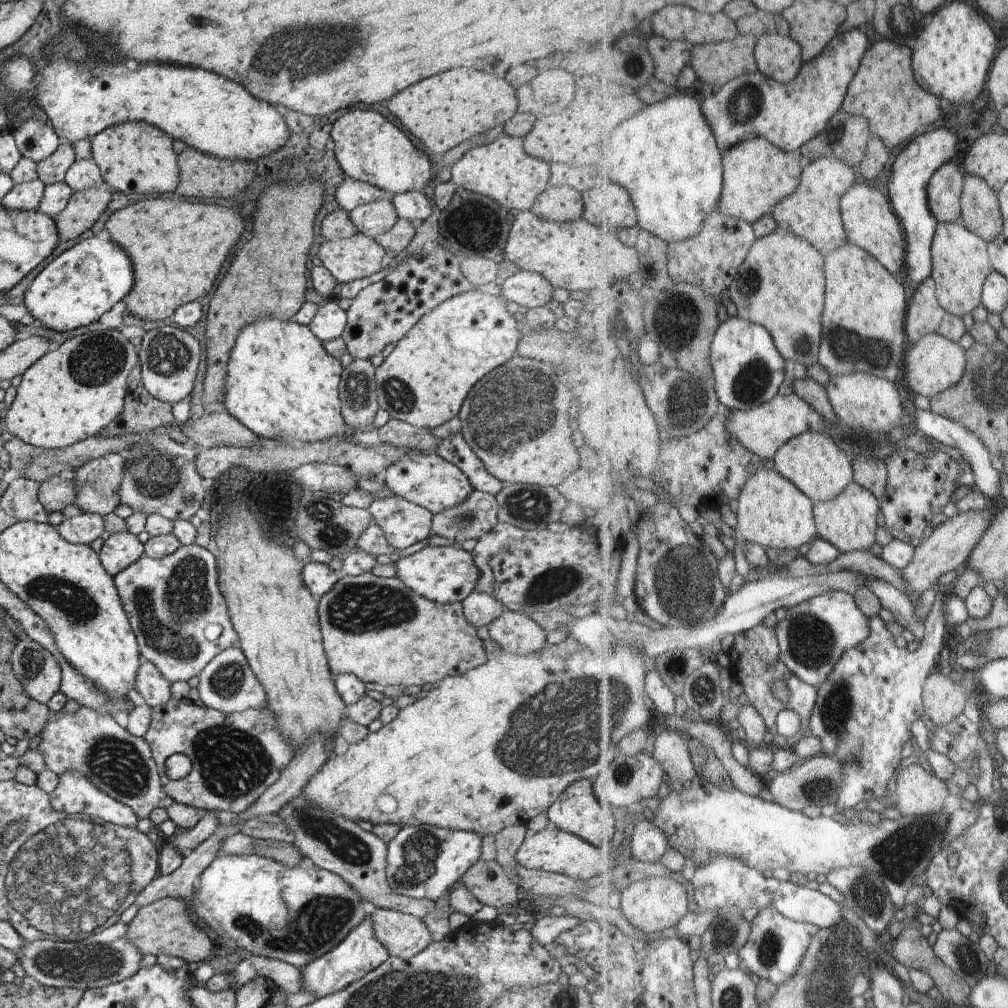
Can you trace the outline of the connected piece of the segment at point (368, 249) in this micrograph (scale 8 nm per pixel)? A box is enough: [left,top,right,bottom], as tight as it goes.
[318,232,385,284]

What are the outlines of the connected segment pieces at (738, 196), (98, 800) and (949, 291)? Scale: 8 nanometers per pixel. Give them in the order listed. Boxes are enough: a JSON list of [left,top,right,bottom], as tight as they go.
[[720,138,806,224],[50,770,139,826],[934,222,996,314]]

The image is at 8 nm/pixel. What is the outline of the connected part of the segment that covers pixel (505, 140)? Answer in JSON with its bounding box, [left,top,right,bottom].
[452,135,551,212]

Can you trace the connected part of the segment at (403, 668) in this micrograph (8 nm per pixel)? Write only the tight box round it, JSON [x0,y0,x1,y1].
[318,573,487,686]

